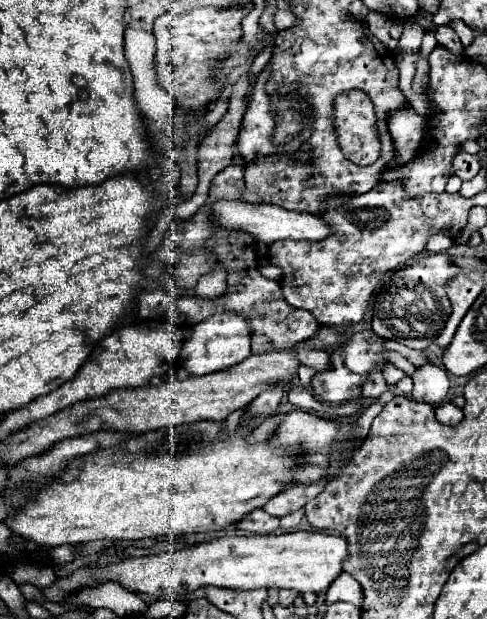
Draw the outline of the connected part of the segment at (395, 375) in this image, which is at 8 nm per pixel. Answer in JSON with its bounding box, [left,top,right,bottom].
[384,364,406,386]

